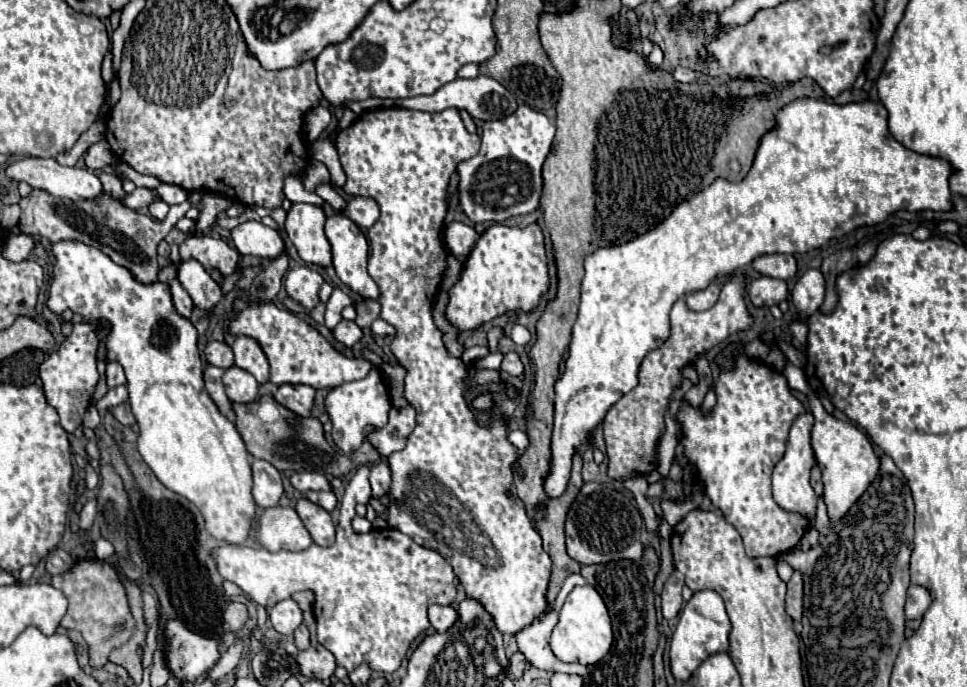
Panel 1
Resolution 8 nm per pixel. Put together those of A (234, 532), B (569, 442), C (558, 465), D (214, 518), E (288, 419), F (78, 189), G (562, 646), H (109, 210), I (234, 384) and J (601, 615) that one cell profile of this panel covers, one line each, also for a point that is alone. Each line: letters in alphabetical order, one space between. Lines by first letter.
A D
B C
E
F
G J
H
I

